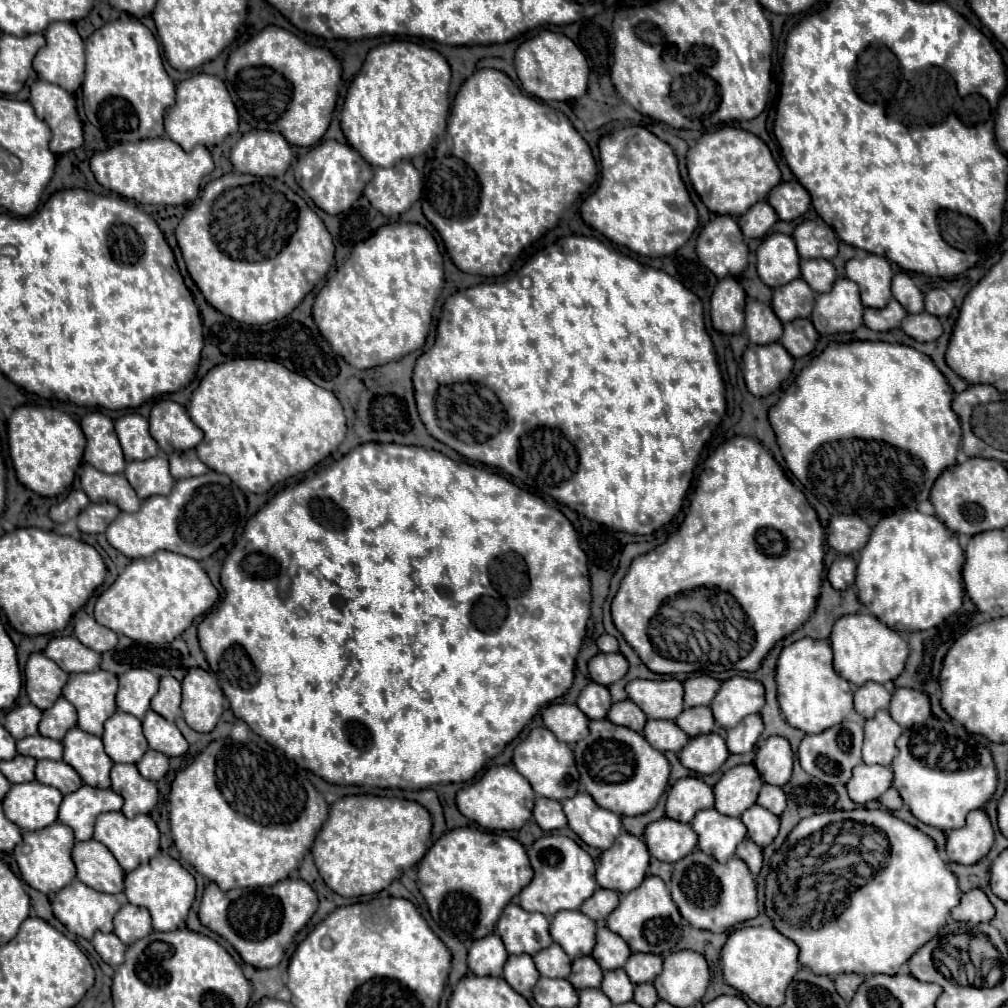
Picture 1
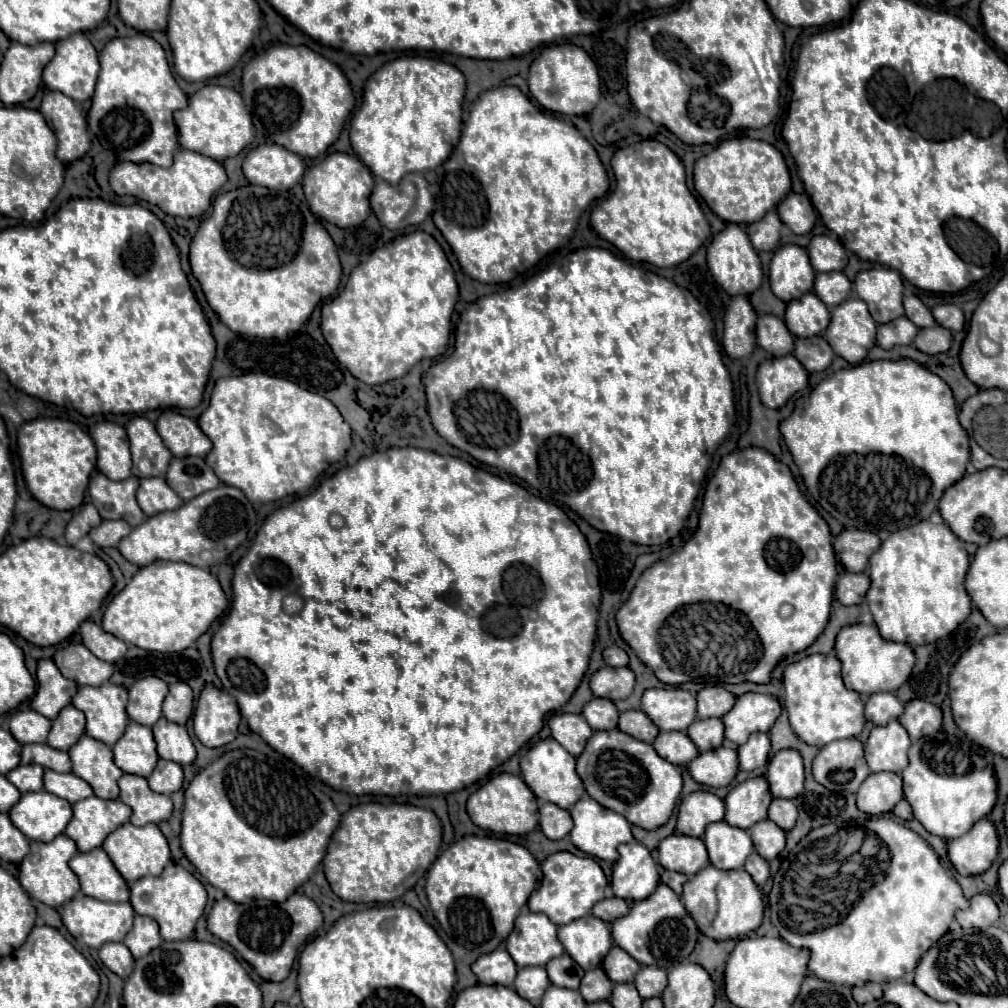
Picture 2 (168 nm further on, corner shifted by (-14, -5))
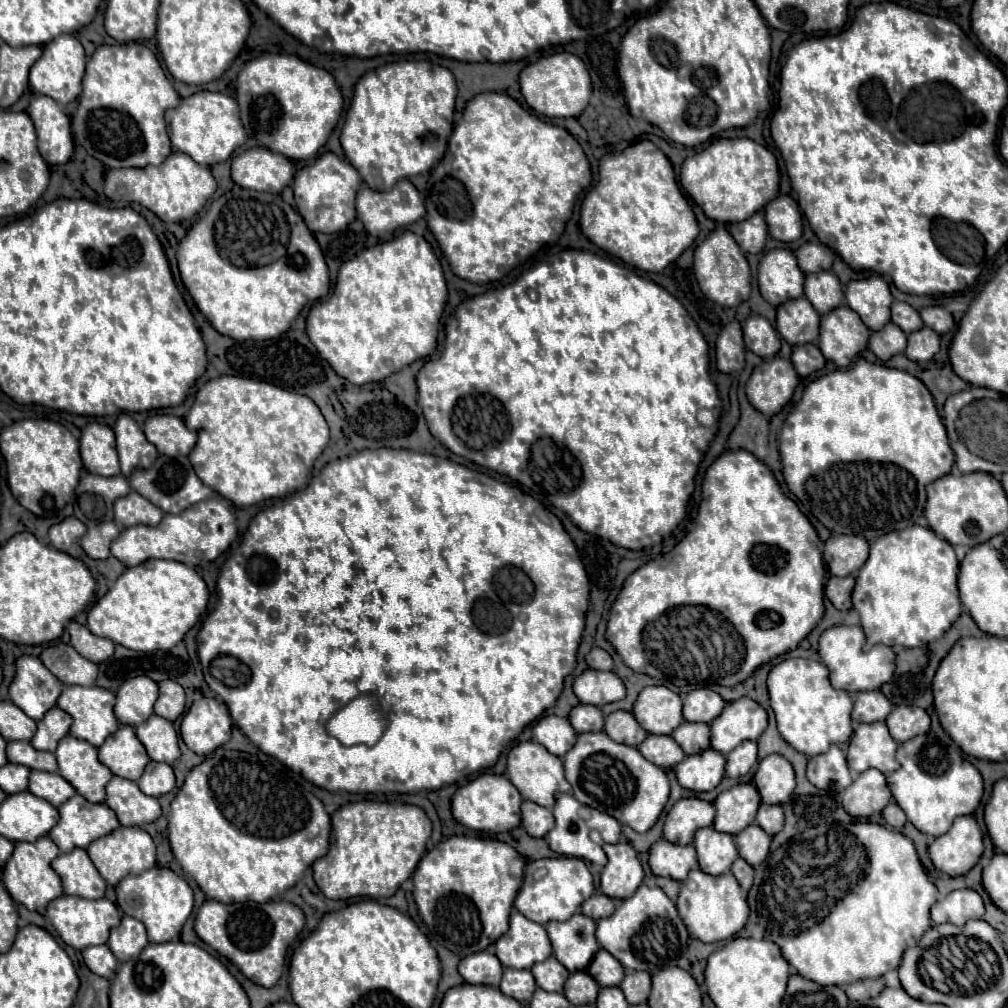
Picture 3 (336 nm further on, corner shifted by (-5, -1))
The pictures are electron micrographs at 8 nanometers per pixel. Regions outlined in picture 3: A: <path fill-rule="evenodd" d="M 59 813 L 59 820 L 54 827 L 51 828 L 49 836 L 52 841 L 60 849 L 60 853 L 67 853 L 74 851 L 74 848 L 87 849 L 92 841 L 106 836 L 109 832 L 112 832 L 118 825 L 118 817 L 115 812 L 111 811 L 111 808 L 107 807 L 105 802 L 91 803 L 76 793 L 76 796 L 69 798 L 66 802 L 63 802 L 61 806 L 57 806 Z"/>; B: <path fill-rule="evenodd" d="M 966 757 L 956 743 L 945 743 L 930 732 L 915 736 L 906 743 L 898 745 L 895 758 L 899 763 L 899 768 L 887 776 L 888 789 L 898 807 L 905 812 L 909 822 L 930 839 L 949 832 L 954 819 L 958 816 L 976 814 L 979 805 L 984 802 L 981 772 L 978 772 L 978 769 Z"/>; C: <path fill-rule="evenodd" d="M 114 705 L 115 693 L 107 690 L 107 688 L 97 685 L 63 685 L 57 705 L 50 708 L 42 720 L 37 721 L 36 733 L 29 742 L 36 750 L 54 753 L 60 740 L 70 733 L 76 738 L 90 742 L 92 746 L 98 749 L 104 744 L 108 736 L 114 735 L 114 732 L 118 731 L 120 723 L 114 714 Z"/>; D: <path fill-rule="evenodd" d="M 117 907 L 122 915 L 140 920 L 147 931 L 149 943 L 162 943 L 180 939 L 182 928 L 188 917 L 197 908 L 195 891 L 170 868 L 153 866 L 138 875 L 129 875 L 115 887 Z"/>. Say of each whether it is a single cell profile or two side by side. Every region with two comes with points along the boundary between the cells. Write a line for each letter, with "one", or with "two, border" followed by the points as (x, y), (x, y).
A: one
B: one
C: two, border (56, 705), (63, 709), (72, 719), (69, 732)
D: one

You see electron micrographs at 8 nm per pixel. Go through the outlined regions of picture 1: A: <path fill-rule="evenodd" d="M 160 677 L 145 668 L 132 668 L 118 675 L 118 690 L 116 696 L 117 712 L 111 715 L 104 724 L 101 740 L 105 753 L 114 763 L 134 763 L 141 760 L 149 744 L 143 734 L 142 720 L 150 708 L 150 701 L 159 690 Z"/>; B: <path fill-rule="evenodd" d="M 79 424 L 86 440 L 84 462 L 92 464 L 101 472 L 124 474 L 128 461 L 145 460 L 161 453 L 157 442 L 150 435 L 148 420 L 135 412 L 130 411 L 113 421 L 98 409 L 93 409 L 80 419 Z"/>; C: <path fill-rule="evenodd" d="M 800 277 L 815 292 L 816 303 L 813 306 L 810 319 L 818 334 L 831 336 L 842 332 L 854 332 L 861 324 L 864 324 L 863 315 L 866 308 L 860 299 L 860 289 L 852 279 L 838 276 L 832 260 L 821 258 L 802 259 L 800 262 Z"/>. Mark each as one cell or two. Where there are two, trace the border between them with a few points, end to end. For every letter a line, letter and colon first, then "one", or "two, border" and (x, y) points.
A: two, border (118, 710), (129, 712), (141, 720)
B: two, border (114, 421), (114, 431), (124, 458), (127, 461)
C: two, border (838, 276), (827, 291), (815, 294)

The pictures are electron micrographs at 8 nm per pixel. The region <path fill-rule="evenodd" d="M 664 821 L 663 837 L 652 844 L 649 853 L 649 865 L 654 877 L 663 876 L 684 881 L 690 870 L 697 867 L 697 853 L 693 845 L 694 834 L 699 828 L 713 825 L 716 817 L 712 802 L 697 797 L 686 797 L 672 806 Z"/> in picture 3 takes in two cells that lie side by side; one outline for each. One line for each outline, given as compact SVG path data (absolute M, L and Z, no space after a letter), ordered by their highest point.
M686 797L677 800L667 814L663 838L684 846L693 843L694 834L699 828L713 825L716 810L712 802Z
M661 837L652 844L649 852L649 865L654 877L684 881L690 870L698 866L693 843L682 846Z

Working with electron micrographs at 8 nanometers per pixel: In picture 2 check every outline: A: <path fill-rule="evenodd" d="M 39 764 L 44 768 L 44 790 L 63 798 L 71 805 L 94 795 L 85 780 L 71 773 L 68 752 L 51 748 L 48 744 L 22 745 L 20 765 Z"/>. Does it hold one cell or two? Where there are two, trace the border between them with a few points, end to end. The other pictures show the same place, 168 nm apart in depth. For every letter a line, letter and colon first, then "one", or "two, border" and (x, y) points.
A: two, border (44, 769), (50, 768), (54, 771), (70, 772)

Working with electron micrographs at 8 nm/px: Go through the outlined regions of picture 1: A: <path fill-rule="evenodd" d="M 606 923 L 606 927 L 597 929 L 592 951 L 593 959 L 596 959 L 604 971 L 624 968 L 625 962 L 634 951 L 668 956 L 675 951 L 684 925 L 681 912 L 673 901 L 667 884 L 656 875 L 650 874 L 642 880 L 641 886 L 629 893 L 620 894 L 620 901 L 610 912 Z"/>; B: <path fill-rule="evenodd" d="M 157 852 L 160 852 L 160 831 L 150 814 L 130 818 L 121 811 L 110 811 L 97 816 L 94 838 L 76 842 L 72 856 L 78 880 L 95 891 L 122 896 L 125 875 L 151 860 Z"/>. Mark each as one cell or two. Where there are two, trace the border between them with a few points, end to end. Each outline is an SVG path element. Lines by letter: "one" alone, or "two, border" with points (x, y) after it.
A: two, border (606, 927), (618, 934), (626, 942), (631, 952)
B: two, border (94, 838), (112, 854), (126, 873)

